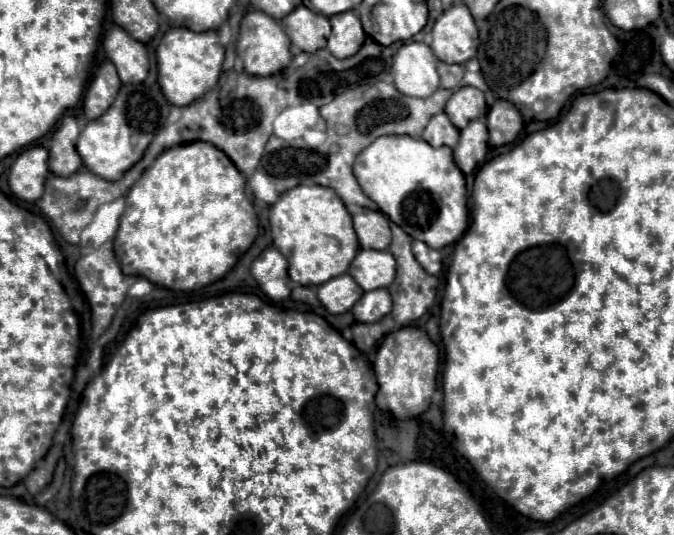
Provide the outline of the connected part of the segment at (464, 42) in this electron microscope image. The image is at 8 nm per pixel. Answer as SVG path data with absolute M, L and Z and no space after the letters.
M464 4L450 6L436 20L430 48L446 64L464 64L476 56L478 28Z

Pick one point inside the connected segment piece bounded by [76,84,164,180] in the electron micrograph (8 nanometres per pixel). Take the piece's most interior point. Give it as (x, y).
(109, 145)

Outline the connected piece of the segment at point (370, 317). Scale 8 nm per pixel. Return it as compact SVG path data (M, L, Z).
M386 288L364 292L364 296L356 302L352 308L352 314L356 322L378 322L382 316L386 316L392 310L392 298Z

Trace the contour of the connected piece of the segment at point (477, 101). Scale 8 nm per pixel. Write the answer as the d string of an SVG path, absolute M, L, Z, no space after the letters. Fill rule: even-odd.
M464 86L460 90L456 90L450 100L446 102L446 114L450 118L450 122L456 128L464 128L470 120L482 118L486 114L486 100L482 90L474 88L474 86Z

